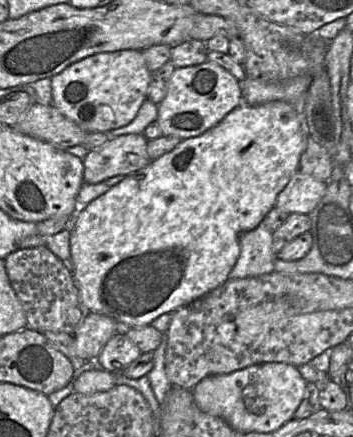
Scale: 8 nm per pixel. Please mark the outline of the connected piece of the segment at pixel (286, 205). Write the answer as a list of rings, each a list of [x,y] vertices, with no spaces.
[[[298,170],[278,194],[274,207],[288,214],[310,214],[325,195],[328,184]]]

